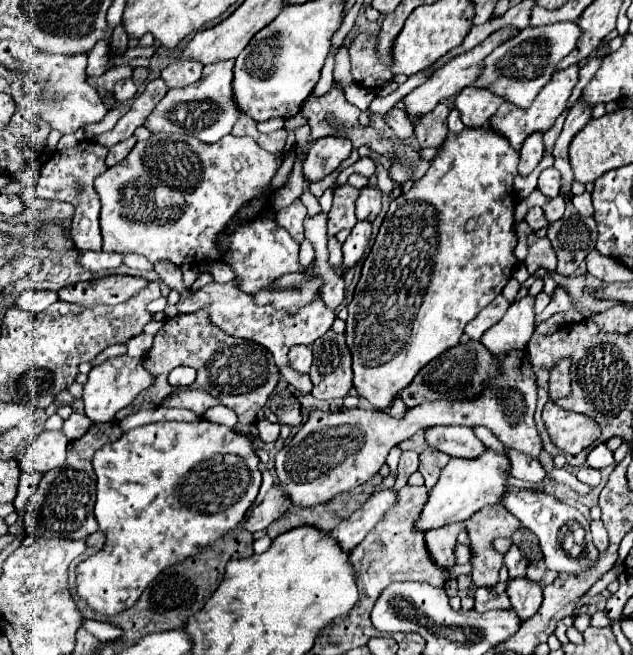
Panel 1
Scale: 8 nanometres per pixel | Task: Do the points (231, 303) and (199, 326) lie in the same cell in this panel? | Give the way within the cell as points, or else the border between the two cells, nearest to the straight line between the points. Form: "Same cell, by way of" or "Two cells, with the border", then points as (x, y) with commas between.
Two cells, with the border (178, 314), (191, 314), (203, 310), (207, 317), (209, 317), (210, 324), (213, 324), (216, 328), (221, 328), (226, 334), (234, 338), (249, 340)

